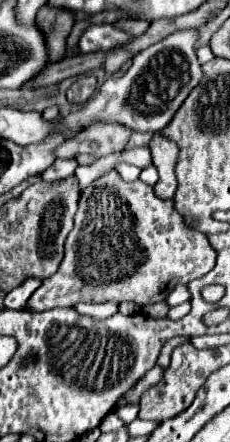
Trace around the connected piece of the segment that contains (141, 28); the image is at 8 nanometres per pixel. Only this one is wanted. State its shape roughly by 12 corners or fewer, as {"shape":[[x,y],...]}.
{"shape":[[122,19],[114,23],[132,36],[145,33],[151,22]]}

